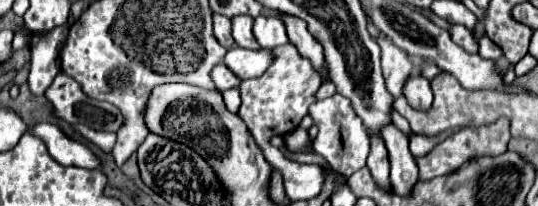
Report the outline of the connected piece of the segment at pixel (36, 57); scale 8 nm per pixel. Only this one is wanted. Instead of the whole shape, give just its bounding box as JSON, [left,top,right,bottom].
[27,26,67,96]

